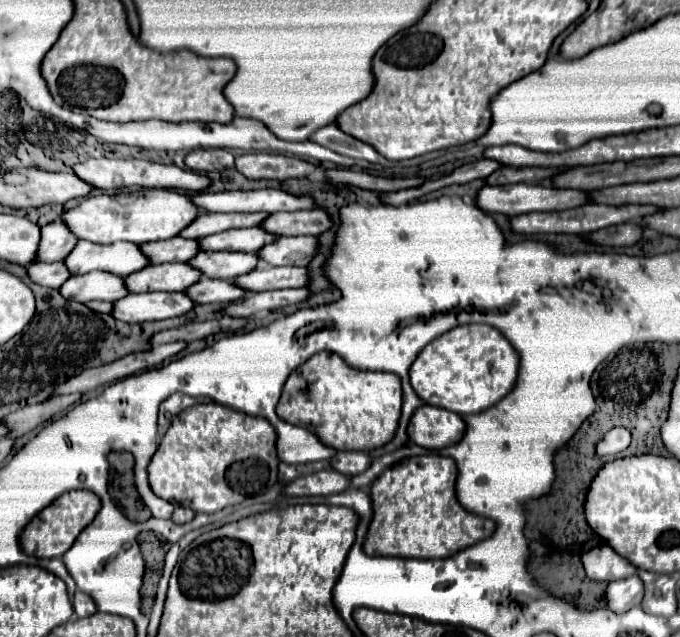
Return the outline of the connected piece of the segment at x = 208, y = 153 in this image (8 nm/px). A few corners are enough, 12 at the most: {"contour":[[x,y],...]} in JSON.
{"contour":[[193,150],[185,166],[193,172],[233,168],[229,150]]}

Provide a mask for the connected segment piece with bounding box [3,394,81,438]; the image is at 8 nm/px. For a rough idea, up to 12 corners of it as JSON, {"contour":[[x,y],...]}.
{"contour":[[79,394],[55,396],[5,416],[9,434],[21,438],[63,414]]}

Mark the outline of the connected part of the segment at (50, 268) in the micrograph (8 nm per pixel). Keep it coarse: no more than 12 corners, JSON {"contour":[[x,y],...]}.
{"contour":[[63,262],[31,264],[29,278],[59,288],[71,274]]}

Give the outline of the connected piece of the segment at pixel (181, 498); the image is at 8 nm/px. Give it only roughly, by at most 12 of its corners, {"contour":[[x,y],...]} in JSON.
{"contour":[[227,406],[175,416],[151,490],[217,512],[277,482],[273,426]]}

